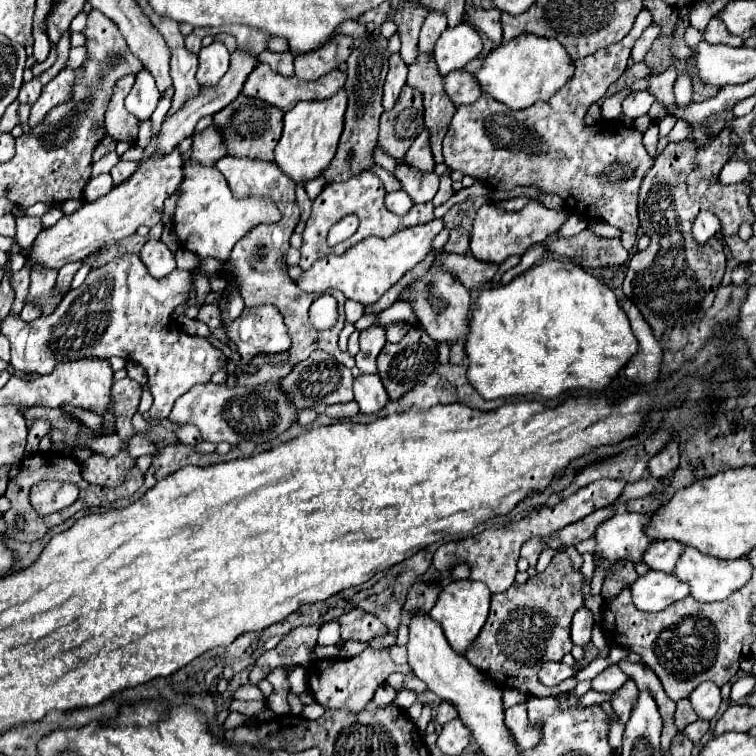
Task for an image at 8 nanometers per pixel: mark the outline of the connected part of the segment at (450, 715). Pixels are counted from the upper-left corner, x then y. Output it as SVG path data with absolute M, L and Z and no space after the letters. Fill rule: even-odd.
M440 703L438 705L438 711L436 711L436 721L440 723L440 725L444 725L444 723L448 723L448 721L452 721L452 719L456 719L458 715L456 715L456 709L450 705L450 703Z

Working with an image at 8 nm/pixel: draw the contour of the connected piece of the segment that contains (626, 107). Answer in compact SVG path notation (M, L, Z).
M632 91L624 103L622 103L622 115L630 117L630 119L636 119L640 115L646 115L650 105L654 103L654 95L650 91Z

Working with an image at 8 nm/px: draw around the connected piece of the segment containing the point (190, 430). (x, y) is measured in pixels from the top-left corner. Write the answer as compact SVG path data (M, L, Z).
M182 425L176 429L176 437L180 443L186 443L186 445L196 445L202 441L200 437L200 431L198 427L192 427L192 425Z

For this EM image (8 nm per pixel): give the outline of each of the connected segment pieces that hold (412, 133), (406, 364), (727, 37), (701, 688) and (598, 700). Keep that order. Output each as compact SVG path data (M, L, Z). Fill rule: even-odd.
M404 85L396 105L390 111L384 111L380 117L378 143L388 155L394 159L404 159L412 139L418 135L418 129L424 123L422 115L422 93L410 85Z
M410 327L410 331L402 337L402 341L386 343L382 353L378 355L378 375L388 391L388 397L400 399L400 395L416 387L416 383L422 383L424 377L428 377L434 371L436 359L438 359L436 341L432 341L422 327Z
M712 17L704 33L705 40L712 44L726 44L733 47L741 47L744 40L728 33L726 26L718 18Z
M704 681L704 683L700 683L694 689L694 693L690 695L690 701L692 701L694 711L700 715L700 719L710 721L716 715L720 703L722 703L722 699L720 699L720 687L710 683L710 681Z
M590 689L582 699L580 699L580 703L584 703L584 705L602 705L604 701L610 701L610 693L600 693L600 691L594 691L594 689Z

